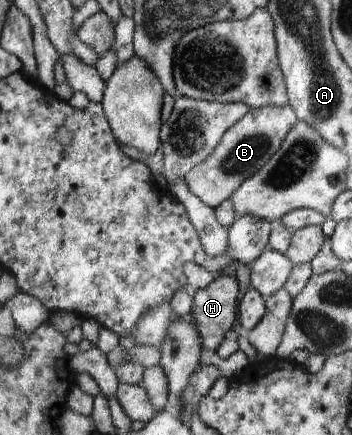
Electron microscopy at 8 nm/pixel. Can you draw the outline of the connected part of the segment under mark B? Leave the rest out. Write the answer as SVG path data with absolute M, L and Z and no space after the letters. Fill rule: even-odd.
M289 105L249 108L242 119L226 130L214 151L201 164L186 173L184 181L189 190L208 207L215 208L220 205L231 197L246 178L268 163L296 120L297 115Z

